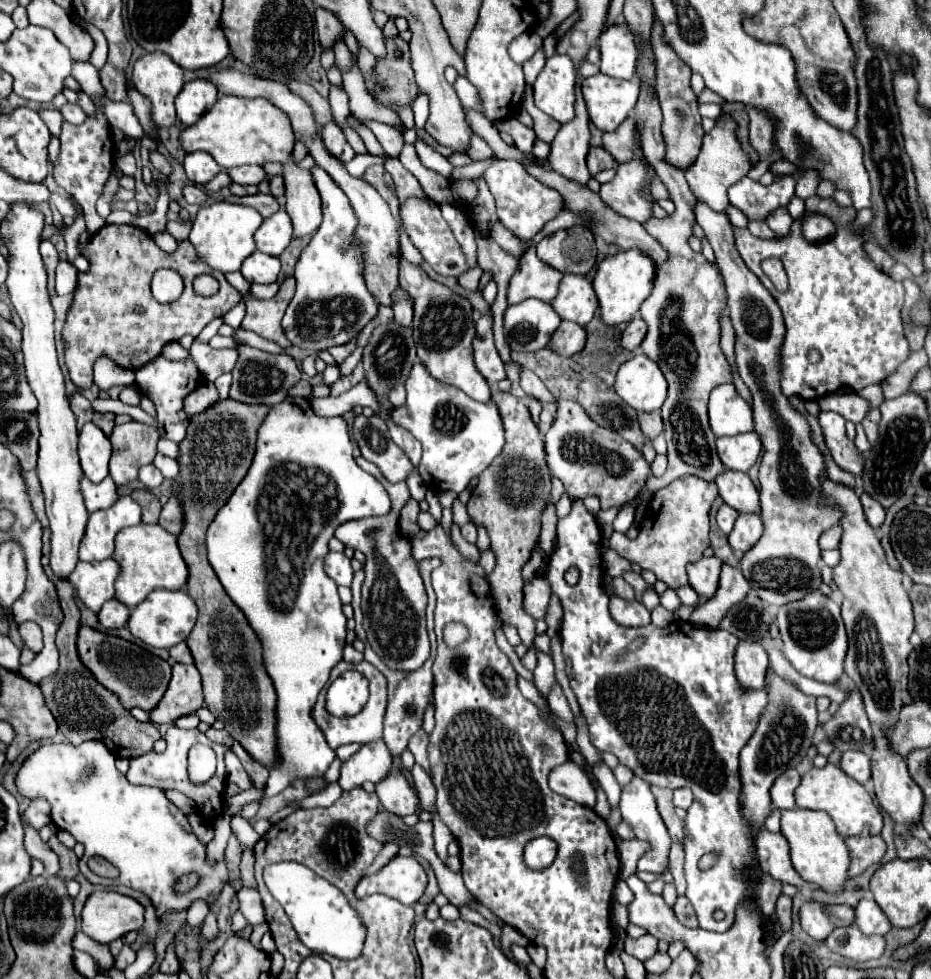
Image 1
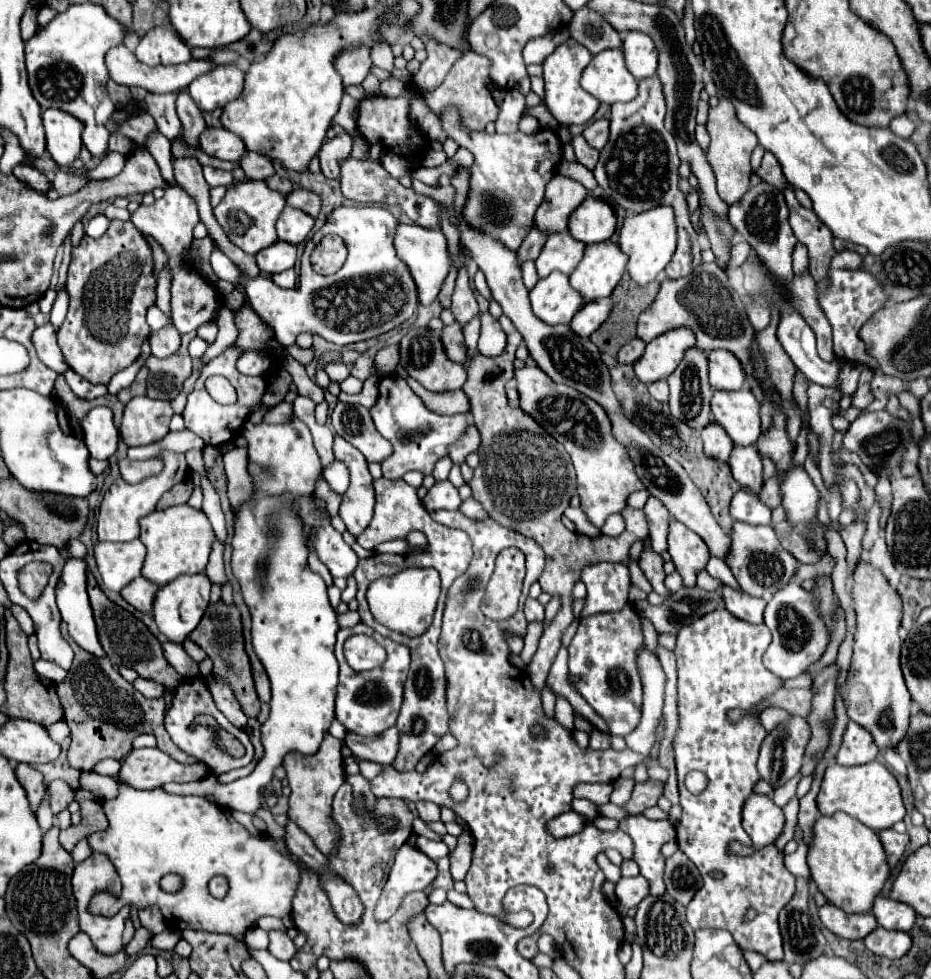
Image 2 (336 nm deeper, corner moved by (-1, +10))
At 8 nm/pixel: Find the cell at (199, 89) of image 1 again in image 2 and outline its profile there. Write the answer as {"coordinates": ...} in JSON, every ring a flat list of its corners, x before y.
{"coordinates":[[215,66,211,72,199,76,189,84,189,94,201,110,223,108,235,100,243,90,243,72,231,66]]}

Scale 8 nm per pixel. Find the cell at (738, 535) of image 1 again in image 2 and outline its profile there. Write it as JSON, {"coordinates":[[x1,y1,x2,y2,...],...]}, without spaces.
{"coordinates":[[735,446,729,458,733,478,747,488,751,494,759,496,763,488,763,466,761,456,755,446]]}

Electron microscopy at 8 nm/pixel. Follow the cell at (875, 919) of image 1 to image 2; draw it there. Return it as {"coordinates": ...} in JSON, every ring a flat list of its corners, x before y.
{"coordinates":[[877,896,873,902,871,912,875,914,879,926,887,928,887,930,911,930,915,924,915,910,903,902,891,900,887,896]]}

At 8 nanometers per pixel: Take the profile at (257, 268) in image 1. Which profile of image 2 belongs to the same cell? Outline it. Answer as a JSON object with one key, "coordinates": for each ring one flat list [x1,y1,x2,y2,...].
{"coordinates":[[277,240,269,248,257,252,255,258,257,258,257,266,261,272,265,274,283,272,283,270,293,268,295,264,295,246]]}

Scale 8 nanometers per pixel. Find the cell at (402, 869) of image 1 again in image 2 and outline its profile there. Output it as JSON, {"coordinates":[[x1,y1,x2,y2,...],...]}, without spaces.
{"coordinates":[[403,844,397,850,389,878,377,902,375,920,385,922,387,918,391,918,405,894,425,890,435,880,435,876,437,876,435,862,415,846]]}

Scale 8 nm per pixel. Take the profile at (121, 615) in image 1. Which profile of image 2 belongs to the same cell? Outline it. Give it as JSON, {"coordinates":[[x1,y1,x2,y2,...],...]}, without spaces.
{"coordinates":[[139,576,121,590,121,596,123,596,125,602,129,602,139,612,151,614,151,604,153,604,153,598,155,598,157,590,159,590,157,584,151,584,149,580]]}

